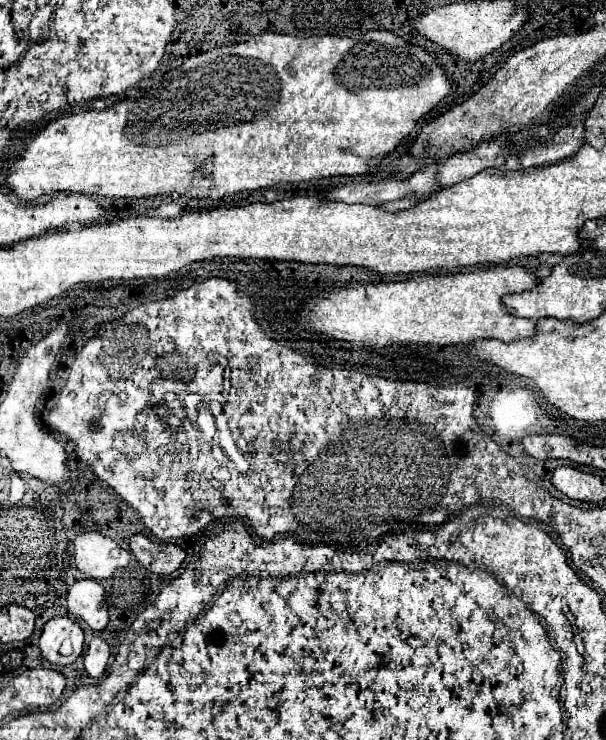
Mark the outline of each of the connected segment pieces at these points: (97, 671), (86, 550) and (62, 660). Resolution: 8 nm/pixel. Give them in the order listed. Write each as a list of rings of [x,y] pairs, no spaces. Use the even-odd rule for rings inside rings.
[[[94,637],[84,655],[84,667],[86,667],[88,675],[94,679],[102,677],[108,667],[108,657],[110,657],[110,645],[106,643],[106,639]]]
[[[90,531],[82,533],[74,541],[74,561],[76,567],[90,579],[106,579],[110,577],[116,569],[122,569],[130,561],[130,553],[124,551],[118,543],[112,539]],[[98,559],[98,561],[96,561]],[[104,563],[104,565],[102,565]]]
[[[54,617],[44,625],[40,651],[53,665],[68,665],[78,659],[84,645],[82,627],[70,617]]]

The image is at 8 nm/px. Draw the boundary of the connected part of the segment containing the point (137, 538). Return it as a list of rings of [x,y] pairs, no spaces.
[[[138,533],[130,539],[130,549],[134,553],[134,557],[152,573],[162,573],[162,575],[170,575],[174,573],[184,557],[186,551],[178,545],[172,543],[158,543],[148,539],[144,533]]]

